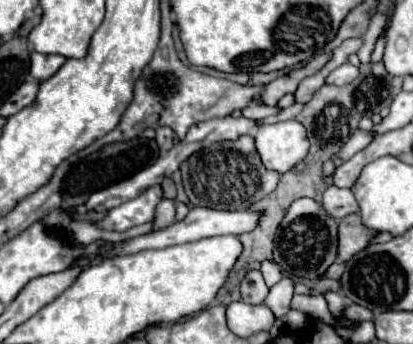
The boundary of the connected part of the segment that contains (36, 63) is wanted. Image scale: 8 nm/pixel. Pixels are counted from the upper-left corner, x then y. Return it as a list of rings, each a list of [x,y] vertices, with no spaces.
[[[31,52],[31,76],[39,82],[51,78],[65,62],[65,56],[59,54],[41,54],[41,52]]]

